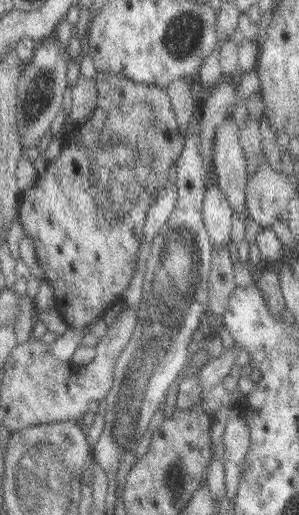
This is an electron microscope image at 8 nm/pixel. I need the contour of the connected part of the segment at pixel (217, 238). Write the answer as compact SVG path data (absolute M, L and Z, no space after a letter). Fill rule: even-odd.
M213 185L206 187L201 200L201 221L211 246L225 246L233 217L222 191Z

